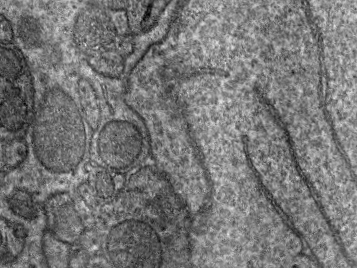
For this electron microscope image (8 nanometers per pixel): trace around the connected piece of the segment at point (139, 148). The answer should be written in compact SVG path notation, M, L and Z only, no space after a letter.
M85 54L79 71L81 78L87 79L93 86L100 108L99 125L91 139L90 161L121 174L126 174L140 165L144 166L145 162L151 158L150 139L143 119L124 100L127 80L99 73L89 64Z

